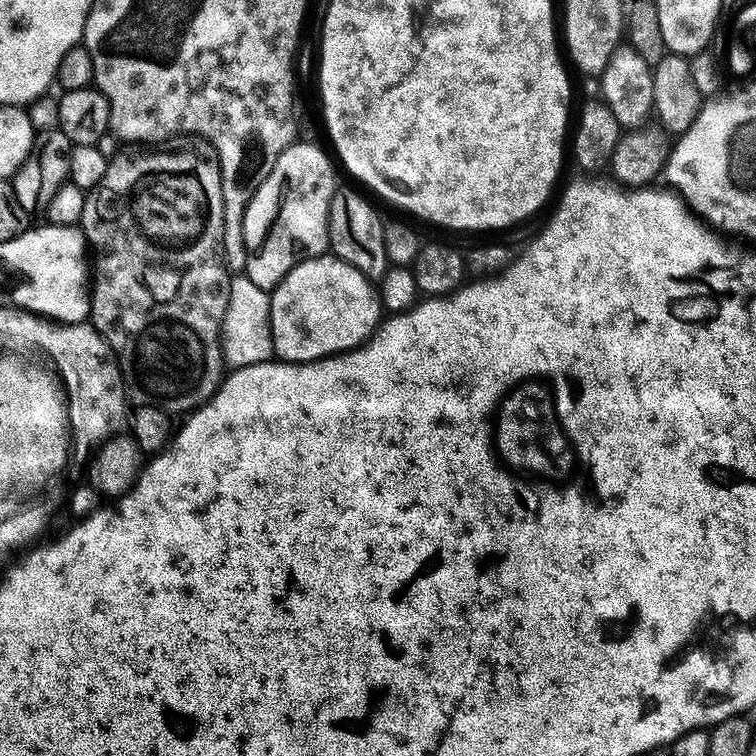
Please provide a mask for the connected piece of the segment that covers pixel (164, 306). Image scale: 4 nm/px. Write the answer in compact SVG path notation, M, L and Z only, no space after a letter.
M188 142L185 148L176 148L173 152L159 152L161 149L156 146L149 147L147 150L124 150L128 152L120 152L115 157L114 155L109 159L106 166L106 174L102 174L102 182L98 182L95 190L89 191L86 195L86 206L82 206L82 218L78 225L84 238L87 247L96 255L96 264L94 260L94 267L90 272L90 299L92 301L92 310L90 313L90 323L93 328L98 330L98 334L110 346L113 357L117 366L120 367L120 377L124 380L124 394L125 397L135 407L154 406L161 408L163 412L169 414L177 414L176 412L184 412L183 414L191 414L206 403L207 400L212 399L212 395L220 389L220 382L226 375L226 361L224 358L224 342L222 333L224 330L224 319L226 318L226 310L228 309L228 286L230 283L230 273L227 266L224 264L224 215L222 214L222 178L220 177L220 160L216 157L216 151L213 150L211 144L203 142Z

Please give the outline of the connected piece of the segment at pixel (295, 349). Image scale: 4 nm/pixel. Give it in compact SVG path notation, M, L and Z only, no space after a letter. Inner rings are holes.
M331 254L302 261L270 292L272 350L289 364L305 364L351 352L371 338L381 319L377 285Z

